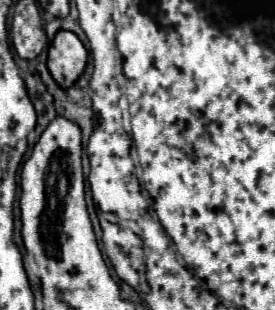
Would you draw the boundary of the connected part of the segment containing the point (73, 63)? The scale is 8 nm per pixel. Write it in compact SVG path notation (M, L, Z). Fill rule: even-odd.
M60 30L48 50L48 70L62 88L70 88L82 74L88 52L74 32Z

